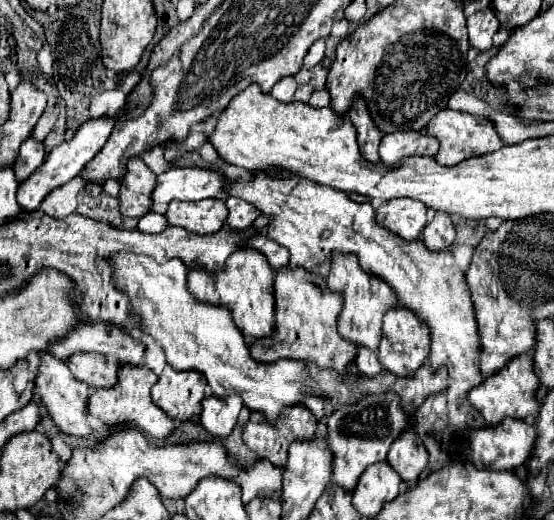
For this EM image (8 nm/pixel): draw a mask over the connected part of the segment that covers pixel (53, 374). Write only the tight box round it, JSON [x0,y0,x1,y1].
[36,356,92,438]

